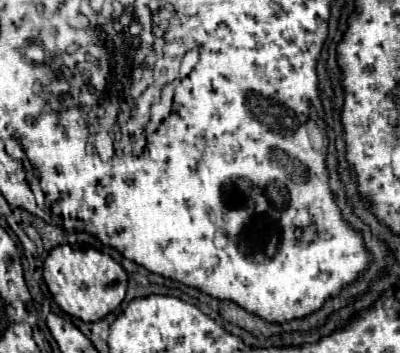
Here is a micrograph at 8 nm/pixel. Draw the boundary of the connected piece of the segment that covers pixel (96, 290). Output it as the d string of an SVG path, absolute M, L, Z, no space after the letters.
M56 246L48 254L44 262L44 280L56 304L66 314L80 318L82 322L98 322L100 318L114 312L122 304L128 286L124 268L108 254L102 254L94 248L80 250L74 246Z

